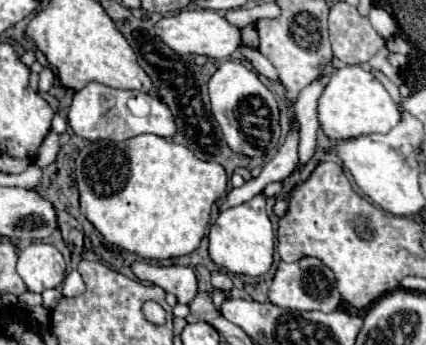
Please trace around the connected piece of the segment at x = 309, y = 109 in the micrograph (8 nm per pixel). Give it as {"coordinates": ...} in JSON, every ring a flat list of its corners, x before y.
{"coordinates":[[325,74,315,82,311,82,309,86,305,86,293,104,293,116,295,120,299,120,299,164,305,164,315,154,315,146,317,146,315,134,319,128,317,102,329,78,331,74]]}

